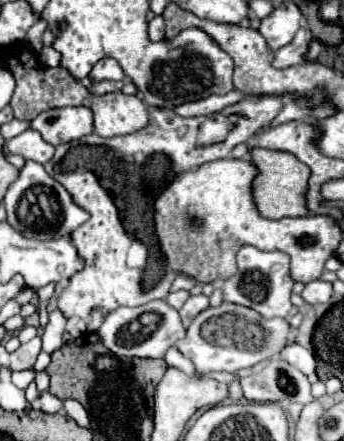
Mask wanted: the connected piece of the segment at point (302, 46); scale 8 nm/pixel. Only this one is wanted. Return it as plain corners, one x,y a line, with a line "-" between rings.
300,28
298,34
294,36
294,40
288,46
282,46
276,54
274,54
274,68
288,68
294,64
302,64
304,62
304,54
308,52
308,40
306,40
306,30

